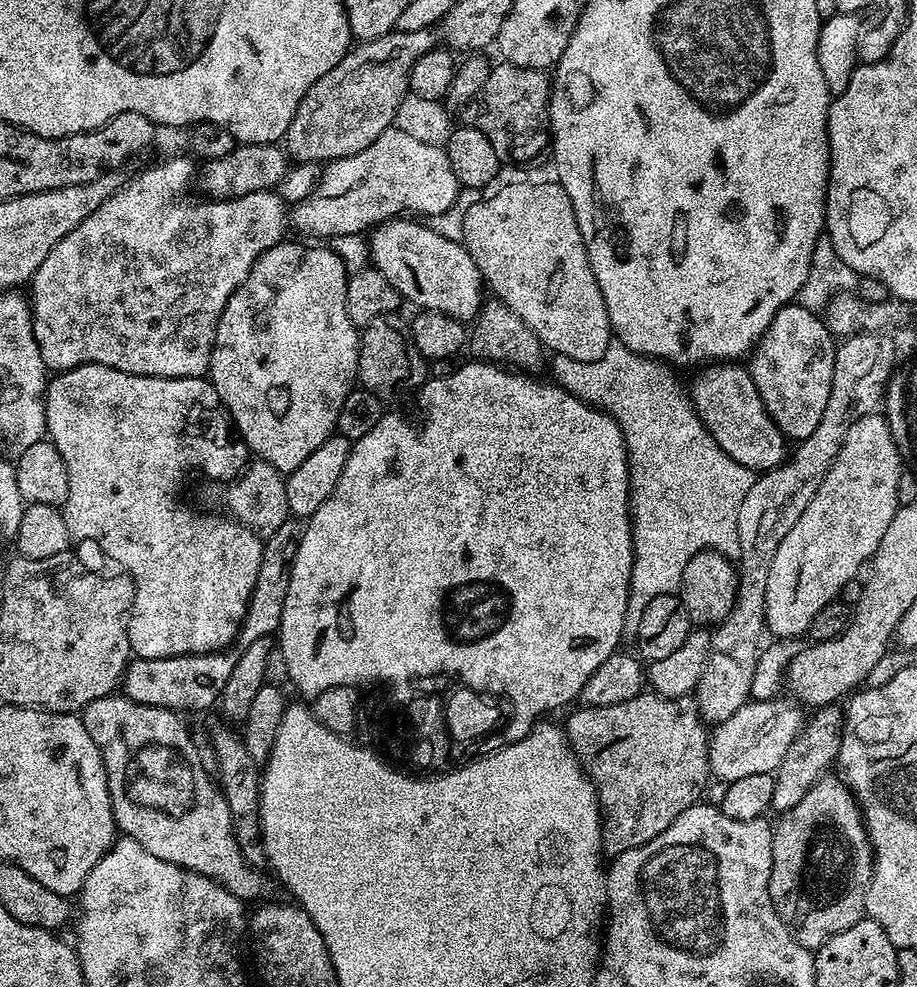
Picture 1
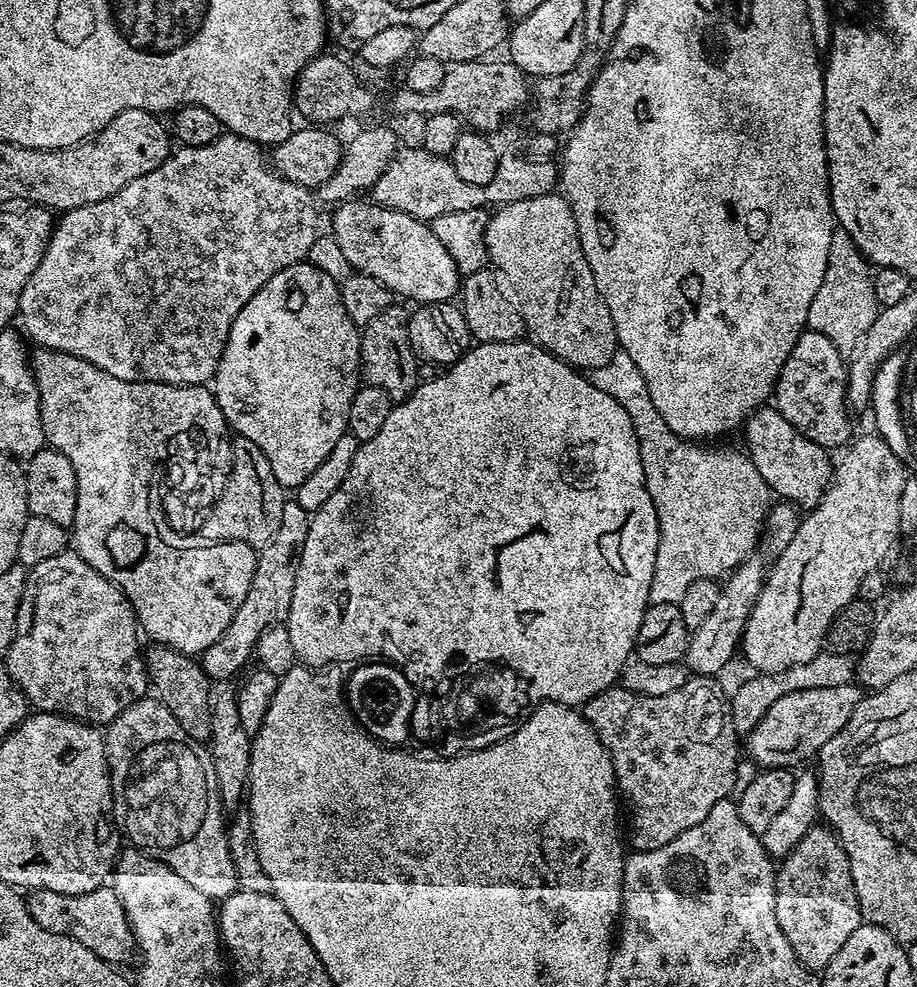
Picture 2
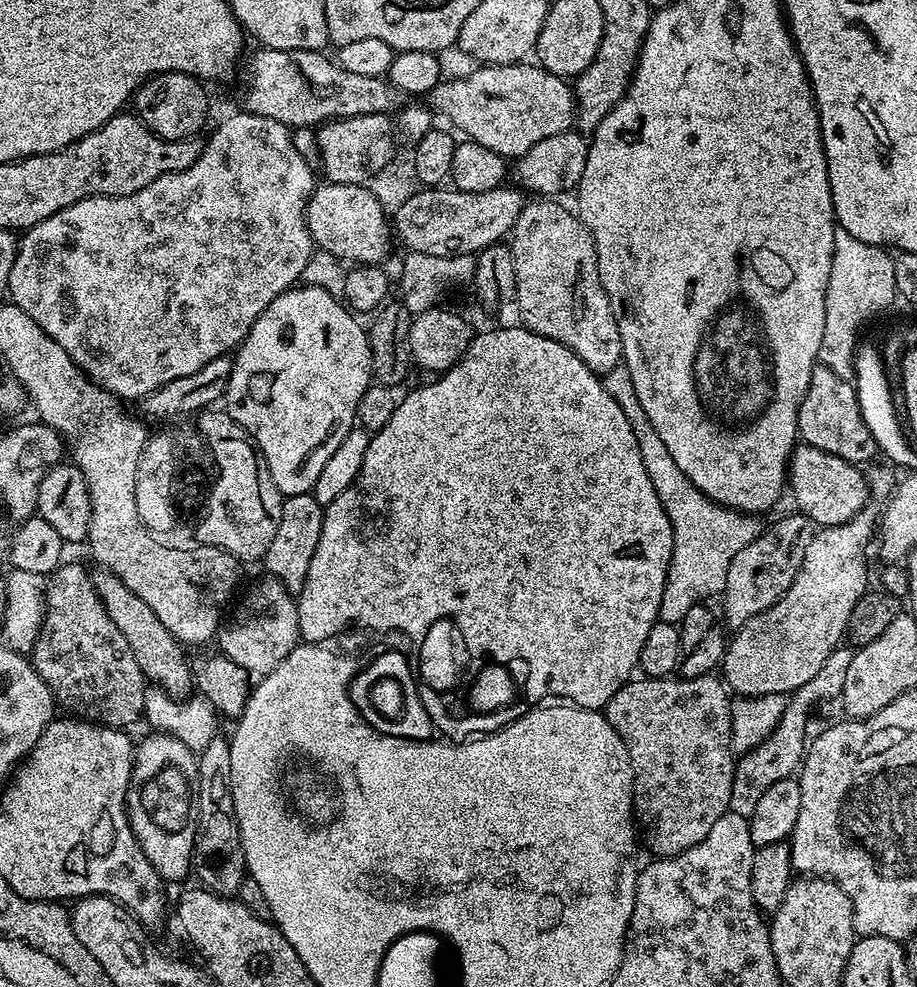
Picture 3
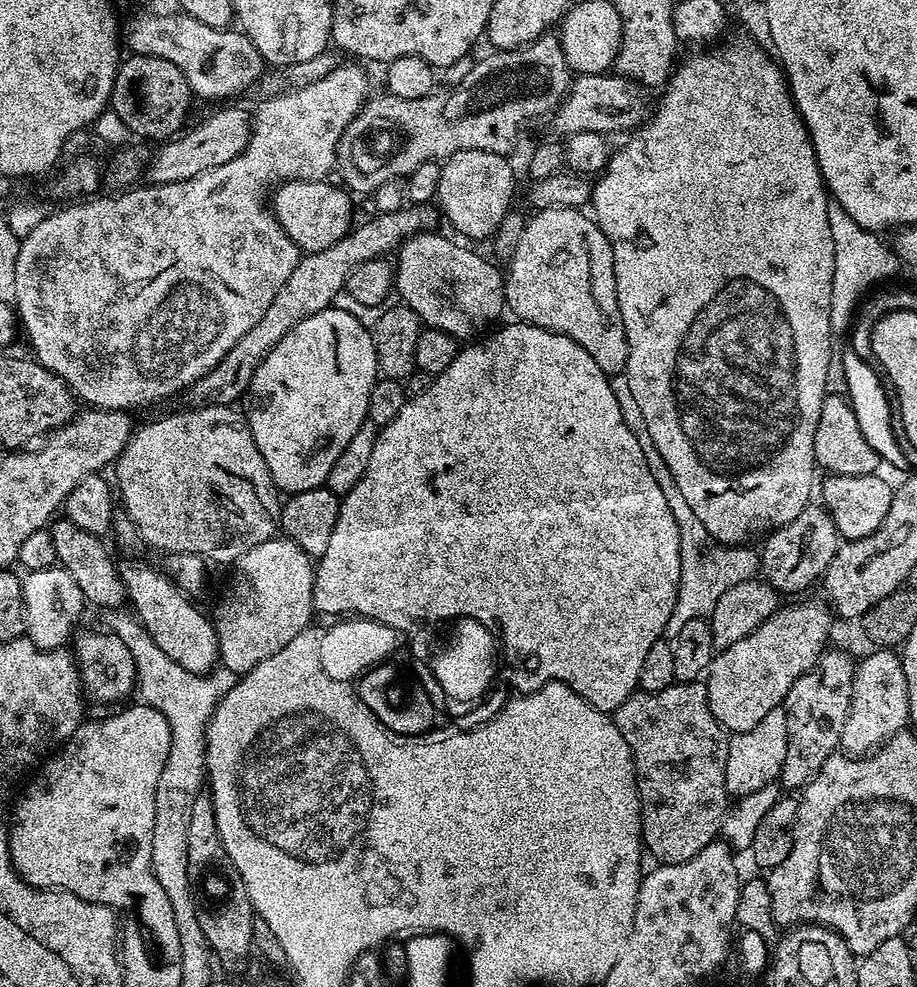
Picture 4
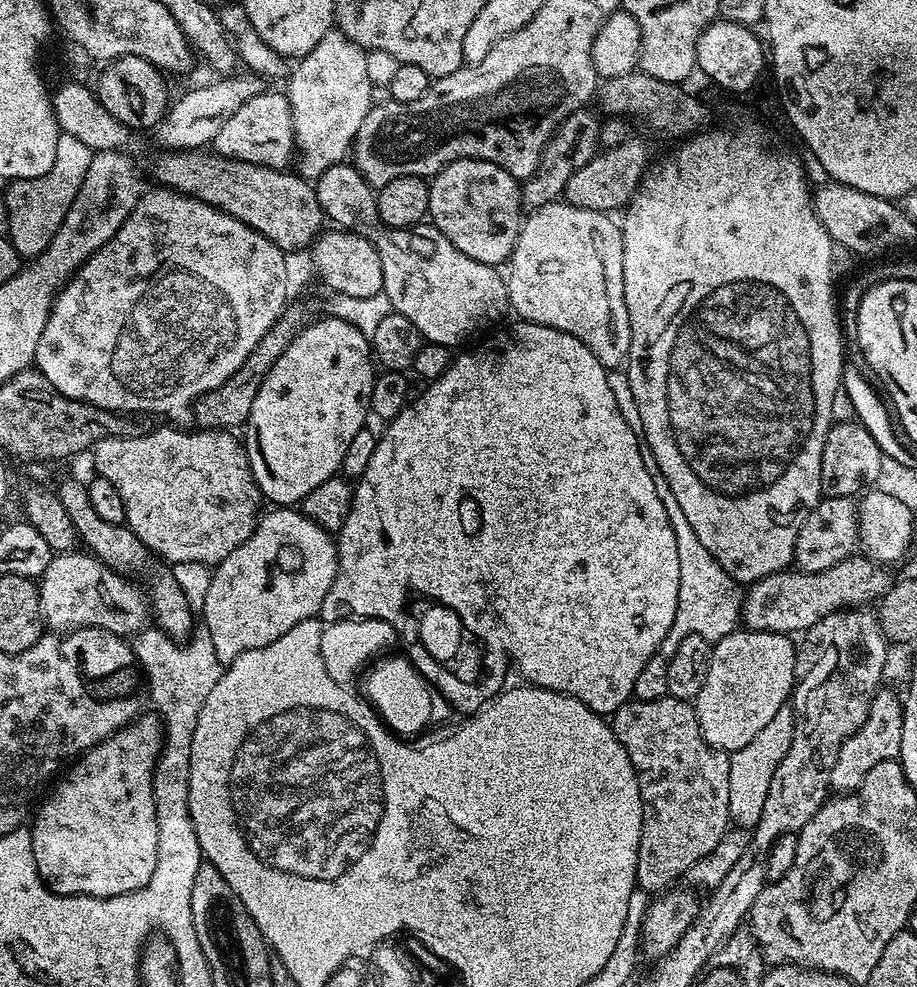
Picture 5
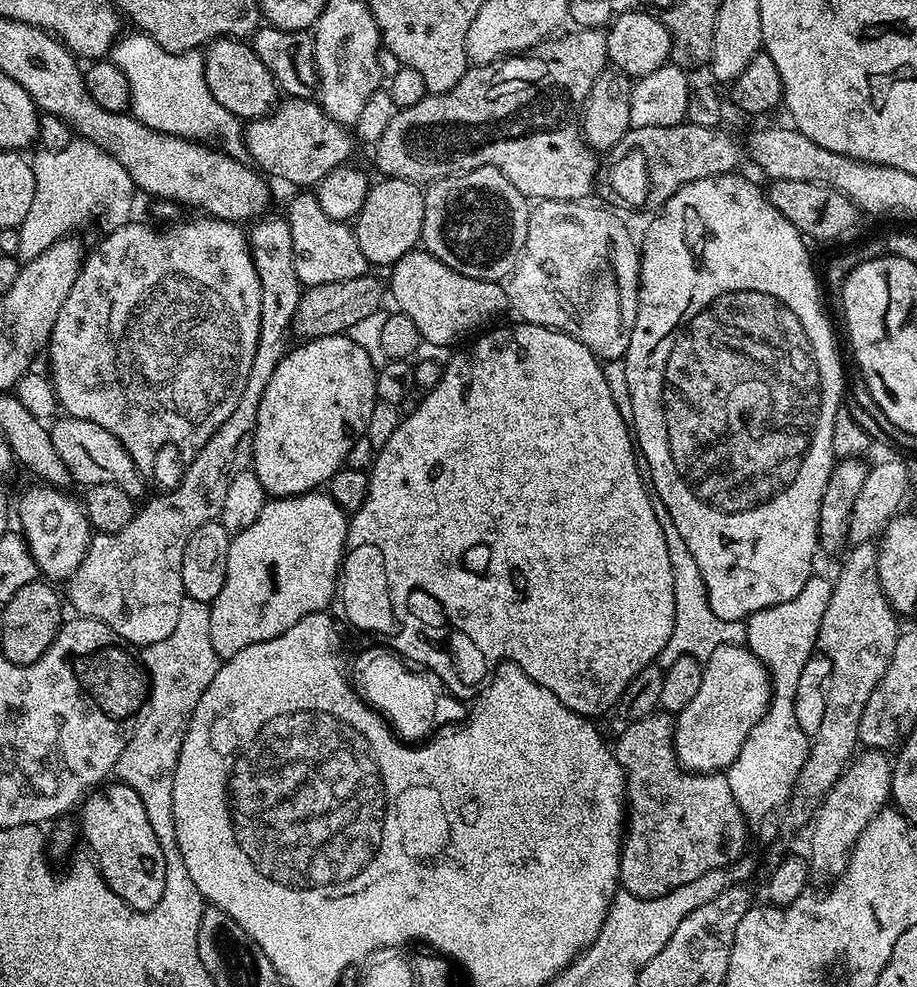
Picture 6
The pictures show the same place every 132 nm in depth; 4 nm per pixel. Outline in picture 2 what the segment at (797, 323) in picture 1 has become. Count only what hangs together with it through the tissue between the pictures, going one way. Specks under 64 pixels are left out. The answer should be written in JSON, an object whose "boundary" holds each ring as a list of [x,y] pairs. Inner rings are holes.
{"boundary":[[[806,330],[786,358],[776,380],[774,406],[798,434],[810,438],[825,450],[843,449],[853,435],[852,424],[848,421],[845,380],[846,360],[834,342],[830,342],[826,334]]]}

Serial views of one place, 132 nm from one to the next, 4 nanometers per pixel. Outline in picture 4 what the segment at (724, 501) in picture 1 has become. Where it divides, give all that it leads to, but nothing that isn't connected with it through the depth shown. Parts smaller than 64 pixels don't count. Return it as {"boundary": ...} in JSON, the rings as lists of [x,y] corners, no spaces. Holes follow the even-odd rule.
{"boundary":[[[627,375],[613,376],[611,381],[614,398],[618,398],[618,406],[622,410],[622,418],[626,426],[630,426],[634,438],[638,438],[638,446],[642,446],[642,454],[646,458],[650,474],[654,474],[658,486],[662,486],[662,494],[666,494],[670,514],[674,514],[674,522],[680,531],[680,585],[674,610],[664,627],[664,636],[671,638],[678,634],[678,630],[682,630],[682,626],[686,626],[686,622],[711,617],[718,598],[722,598],[722,594],[726,594],[730,586],[738,586],[738,582],[753,579],[760,572],[760,554],[756,550],[751,552],[748,546],[721,544],[709,534],[706,526],[702,526],[702,522],[698,522],[698,518],[694,518],[694,510],[686,506],[686,498],[682,498],[682,490],[678,490],[678,482],[674,482],[666,462],[662,462],[662,454],[658,454],[650,438],[650,430],[646,430],[646,418],[642,418],[642,410],[638,410],[638,402],[634,402],[634,394],[630,394]]]}

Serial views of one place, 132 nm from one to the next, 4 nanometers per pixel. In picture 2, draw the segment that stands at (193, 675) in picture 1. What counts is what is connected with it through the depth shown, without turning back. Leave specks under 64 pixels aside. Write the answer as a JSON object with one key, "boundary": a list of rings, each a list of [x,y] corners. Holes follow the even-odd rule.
{"boundary":[[[288,498],[285,499],[284,505],[282,506],[282,522],[278,522],[278,530],[274,534],[274,538],[270,543],[268,543],[265,548],[259,549],[257,558],[256,558],[256,569],[254,570],[254,582],[250,582],[250,590],[246,594],[246,598],[242,602],[242,606],[238,606],[238,613],[234,614],[234,618],[231,619],[230,625],[222,632],[222,637],[218,638],[216,642],[200,656],[200,665],[201,668],[207,675],[211,681],[216,682],[216,680],[224,680],[220,682],[226,682],[228,678],[232,677],[238,670],[242,669],[247,660],[250,660],[255,653],[256,644],[258,638],[264,633],[268,628],[277,627],[281,625],[290,614],[290,610],[292,607],[290,606],[290,598],[294,598],[294,578],[296,577],[296,561],[298,559],[298,546],[302,545],[306,542],[306,530],[308,529],[308,522],[310,519],[310,514],[306,510],[302,510],[302,506],[298,506],[295,502],[295,499]]]}

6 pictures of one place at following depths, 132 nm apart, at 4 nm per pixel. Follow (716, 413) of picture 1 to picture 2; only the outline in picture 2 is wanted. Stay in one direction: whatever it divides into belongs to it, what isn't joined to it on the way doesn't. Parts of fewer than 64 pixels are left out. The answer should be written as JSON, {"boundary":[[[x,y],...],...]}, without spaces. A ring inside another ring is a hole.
{"boundary":[[[761,406],[744,421],[744,444],[746,455],[763,478],[769,493],[776,492],[781,501],[794,502],[800,510],[811,510],[824,497],[834,471],[833,457],[810,438],[798,434],[775,406]]]}

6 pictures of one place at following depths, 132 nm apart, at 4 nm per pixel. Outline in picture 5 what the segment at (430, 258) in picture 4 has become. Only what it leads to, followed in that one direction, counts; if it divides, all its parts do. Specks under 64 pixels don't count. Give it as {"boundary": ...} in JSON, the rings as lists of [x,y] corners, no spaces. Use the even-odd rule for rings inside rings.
{"boundary":[[[341,162],[326,171],[314,182],[316,197],[325,217],[339,229],[366,237],[378,250],[382,260],[383,296],[395,312],[414,323],[421,337],[436,345],[455,348],[474,332],[494,323],[509,311],[508,286],[500,270],[492,264],[477,262],[458,250],[440,230],[431,223],[421,222],[410,227],[387,228],[377,214],[375,189],[357,171],[355,165]]]}

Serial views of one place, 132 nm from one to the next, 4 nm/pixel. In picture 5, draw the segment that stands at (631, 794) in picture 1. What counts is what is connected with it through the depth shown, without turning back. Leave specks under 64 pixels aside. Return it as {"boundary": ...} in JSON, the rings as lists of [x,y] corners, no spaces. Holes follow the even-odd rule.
{"boundary":[[[666,695],[657,700],[638,700],[631,699],[628,703],[616,712],[611,713],[610,723],[612,732],[618,738],[618,742],[622,742],[622,746],[626,750],[626,754],[630,758],[630,762],[636,771],[636,777],[640,783],[640,793],[642,794],[642,802],[644,803],[644,817],[642,818],[642,838],[638,846],[638,866],[636,867],[636,887],[641,893],[652,892],[651,894],[660,894],[665,890],[671,889],[672,884],[679,876],[683,877],[691,868],[697,864],[702,858],[709,856],[714,850],[714,846],[718,846],[718,842],[724,833],[730,828],[730,756],[726,752],[717,752],[715,748],[711,748],[709,744],[702,738],[702,730],[698,726],[698,718],[696,717],[696,709],[689,701],[679,700],[673,696]]]}

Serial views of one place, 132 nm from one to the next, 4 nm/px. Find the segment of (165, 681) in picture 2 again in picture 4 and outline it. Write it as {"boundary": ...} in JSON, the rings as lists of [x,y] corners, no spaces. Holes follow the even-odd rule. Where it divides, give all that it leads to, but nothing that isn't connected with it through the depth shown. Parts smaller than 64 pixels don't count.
{"boundary":[[[66,518],[53,519],[50,531],[54,538],[54,554],[59,567],[65,568],[70,578],[78,582],[78,588],[82,590],[89,605],[97,604],[100,610],[120,610],[129,603],[128,591],[120,577],[117,561],[112,561],[112,556],[101,537],[82,530],[82,526],[74,526],[74,522]]]}

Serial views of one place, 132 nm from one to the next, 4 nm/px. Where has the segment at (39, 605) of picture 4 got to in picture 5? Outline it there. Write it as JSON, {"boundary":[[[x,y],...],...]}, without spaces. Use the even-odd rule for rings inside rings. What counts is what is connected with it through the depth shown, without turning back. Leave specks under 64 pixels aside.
{"boundary":[[[87,550],[53,555],[50,566],[38,577],[38,587],[40,615],[56,634],[73,632],[75,628],[105,628],[115,636],[132,638],[150,620],[150,604],[141,585],[115,572]]]}

